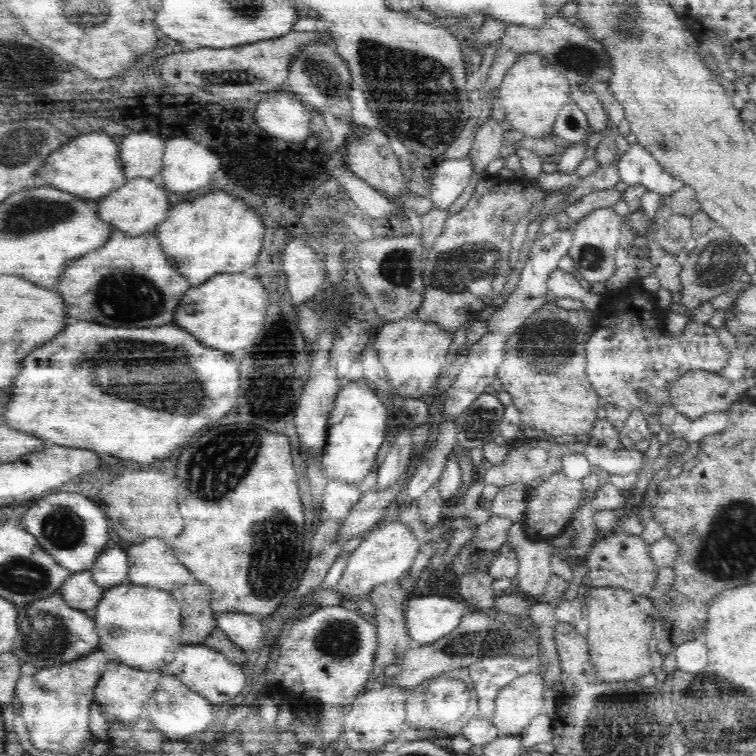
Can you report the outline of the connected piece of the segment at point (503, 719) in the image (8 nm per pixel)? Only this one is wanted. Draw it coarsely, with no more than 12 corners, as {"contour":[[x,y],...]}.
{"contour":[[543,672],[498,691],[494,726],[519,736],[540,714]]}

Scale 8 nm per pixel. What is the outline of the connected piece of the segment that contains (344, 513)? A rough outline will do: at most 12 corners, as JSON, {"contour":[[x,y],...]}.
{"contour":[[329,480],[324,517],[344,520],[360,500],[357,485]]}

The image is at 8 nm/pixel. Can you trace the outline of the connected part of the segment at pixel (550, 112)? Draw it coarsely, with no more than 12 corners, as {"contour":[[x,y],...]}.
{"contour":[[539,54],[500,82],[504,125],[552,136],[572,84]]}

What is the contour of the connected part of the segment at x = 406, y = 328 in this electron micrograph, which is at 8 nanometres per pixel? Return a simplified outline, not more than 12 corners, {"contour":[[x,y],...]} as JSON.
{"contour":[[418,317],[372,339],[396,396],[418,399],[442,374],[452,332]]}

